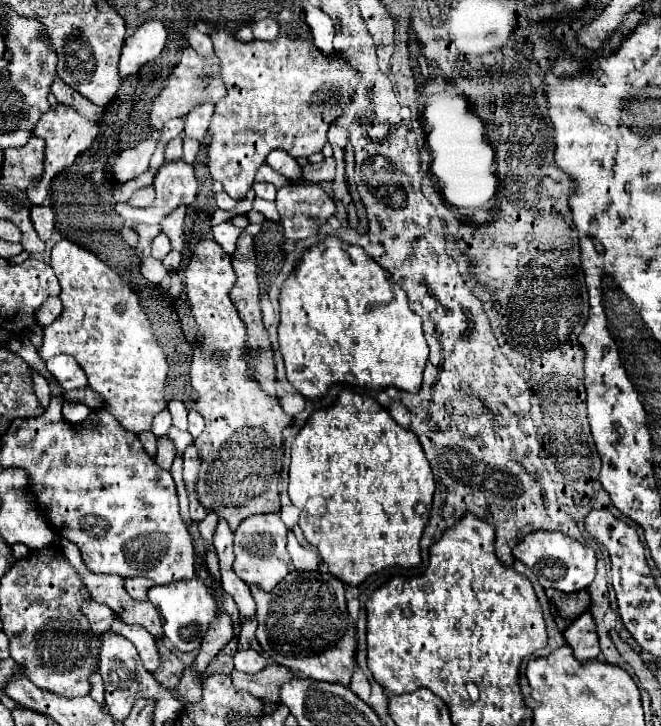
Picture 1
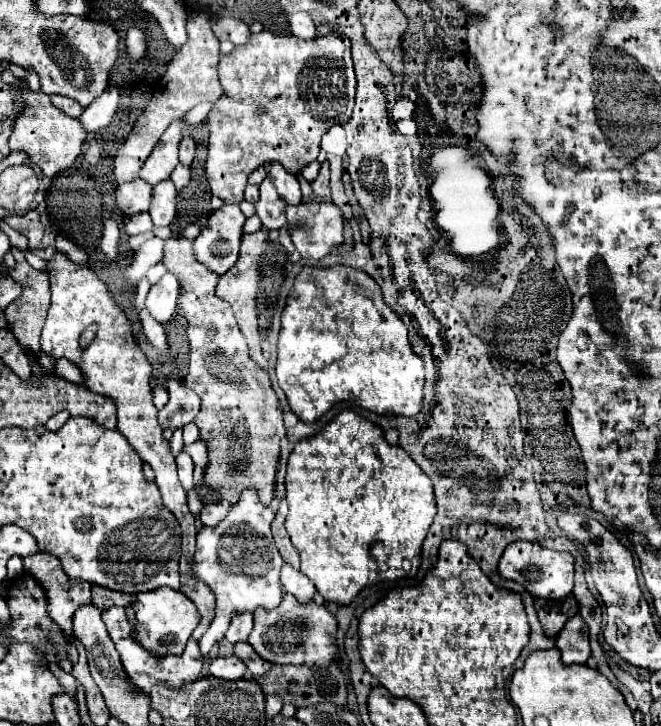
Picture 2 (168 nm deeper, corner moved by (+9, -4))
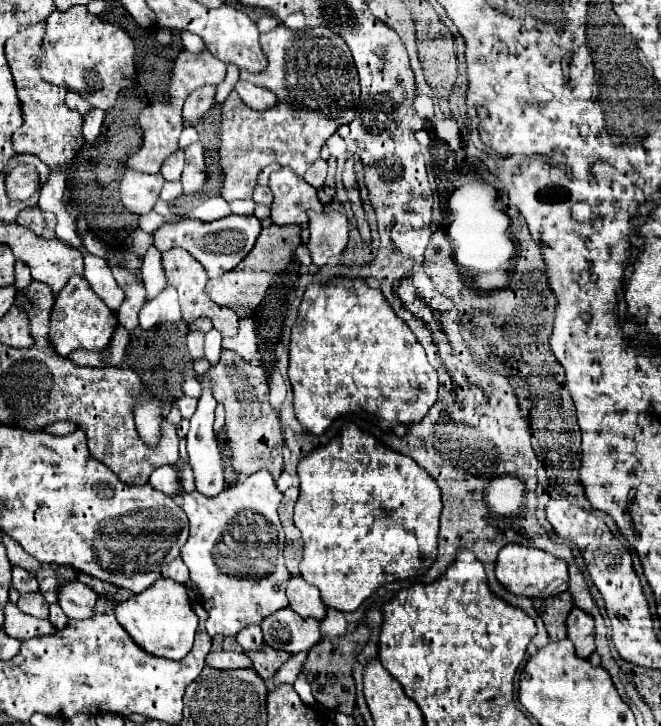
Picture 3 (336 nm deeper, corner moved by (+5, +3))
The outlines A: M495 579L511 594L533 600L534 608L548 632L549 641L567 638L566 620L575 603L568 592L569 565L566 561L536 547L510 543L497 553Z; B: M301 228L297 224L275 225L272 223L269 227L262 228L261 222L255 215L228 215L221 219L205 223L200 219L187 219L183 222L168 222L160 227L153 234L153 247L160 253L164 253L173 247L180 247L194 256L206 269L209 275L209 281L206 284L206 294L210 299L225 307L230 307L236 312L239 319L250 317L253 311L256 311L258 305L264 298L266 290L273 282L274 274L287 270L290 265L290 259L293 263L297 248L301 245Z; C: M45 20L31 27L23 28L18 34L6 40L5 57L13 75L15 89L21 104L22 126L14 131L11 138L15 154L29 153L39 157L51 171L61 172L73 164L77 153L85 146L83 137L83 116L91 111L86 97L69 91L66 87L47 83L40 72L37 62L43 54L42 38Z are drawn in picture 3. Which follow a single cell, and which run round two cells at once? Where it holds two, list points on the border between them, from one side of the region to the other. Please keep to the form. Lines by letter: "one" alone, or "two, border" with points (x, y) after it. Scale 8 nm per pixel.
A: two, border (567, 591), (563, 590), (560, 593), (545, 598), (534, 597), (532, 599)
B: two, border (263, 228), (255, 238), (253, 247), (232, 269), (217, 277), (209, 278)
C: two, border (69, 91), (64, 96), (64, 102), (70, 108), (77, 110), (83, 115)

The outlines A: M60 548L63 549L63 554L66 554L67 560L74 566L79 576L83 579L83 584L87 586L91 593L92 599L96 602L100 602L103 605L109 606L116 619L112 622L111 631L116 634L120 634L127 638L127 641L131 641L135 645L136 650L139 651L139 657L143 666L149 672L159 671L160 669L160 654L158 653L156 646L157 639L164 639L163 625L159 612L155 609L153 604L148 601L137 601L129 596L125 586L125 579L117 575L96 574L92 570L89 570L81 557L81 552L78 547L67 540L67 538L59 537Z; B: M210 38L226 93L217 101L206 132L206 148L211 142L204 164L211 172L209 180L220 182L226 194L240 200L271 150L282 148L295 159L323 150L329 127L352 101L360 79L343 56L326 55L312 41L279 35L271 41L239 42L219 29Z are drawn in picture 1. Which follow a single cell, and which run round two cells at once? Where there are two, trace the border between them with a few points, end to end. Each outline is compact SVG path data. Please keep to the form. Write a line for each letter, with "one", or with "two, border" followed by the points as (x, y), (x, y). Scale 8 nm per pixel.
A: two, border (116, 619), (131, 625), (140, 625), (156, 639)
B: one

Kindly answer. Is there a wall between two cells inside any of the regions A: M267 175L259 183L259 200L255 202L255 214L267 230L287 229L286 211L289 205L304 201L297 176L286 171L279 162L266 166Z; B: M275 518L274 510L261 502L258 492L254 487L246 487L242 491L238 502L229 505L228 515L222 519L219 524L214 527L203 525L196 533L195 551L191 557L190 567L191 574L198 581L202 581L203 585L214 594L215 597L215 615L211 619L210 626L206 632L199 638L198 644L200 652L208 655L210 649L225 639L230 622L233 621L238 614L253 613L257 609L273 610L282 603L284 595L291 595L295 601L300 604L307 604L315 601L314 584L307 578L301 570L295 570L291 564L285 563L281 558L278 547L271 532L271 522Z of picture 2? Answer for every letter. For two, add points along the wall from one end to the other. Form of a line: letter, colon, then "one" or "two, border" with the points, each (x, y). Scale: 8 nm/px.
A: one
B: two, border (285, 563), (279, 571), (279, 579), (284, 594)

